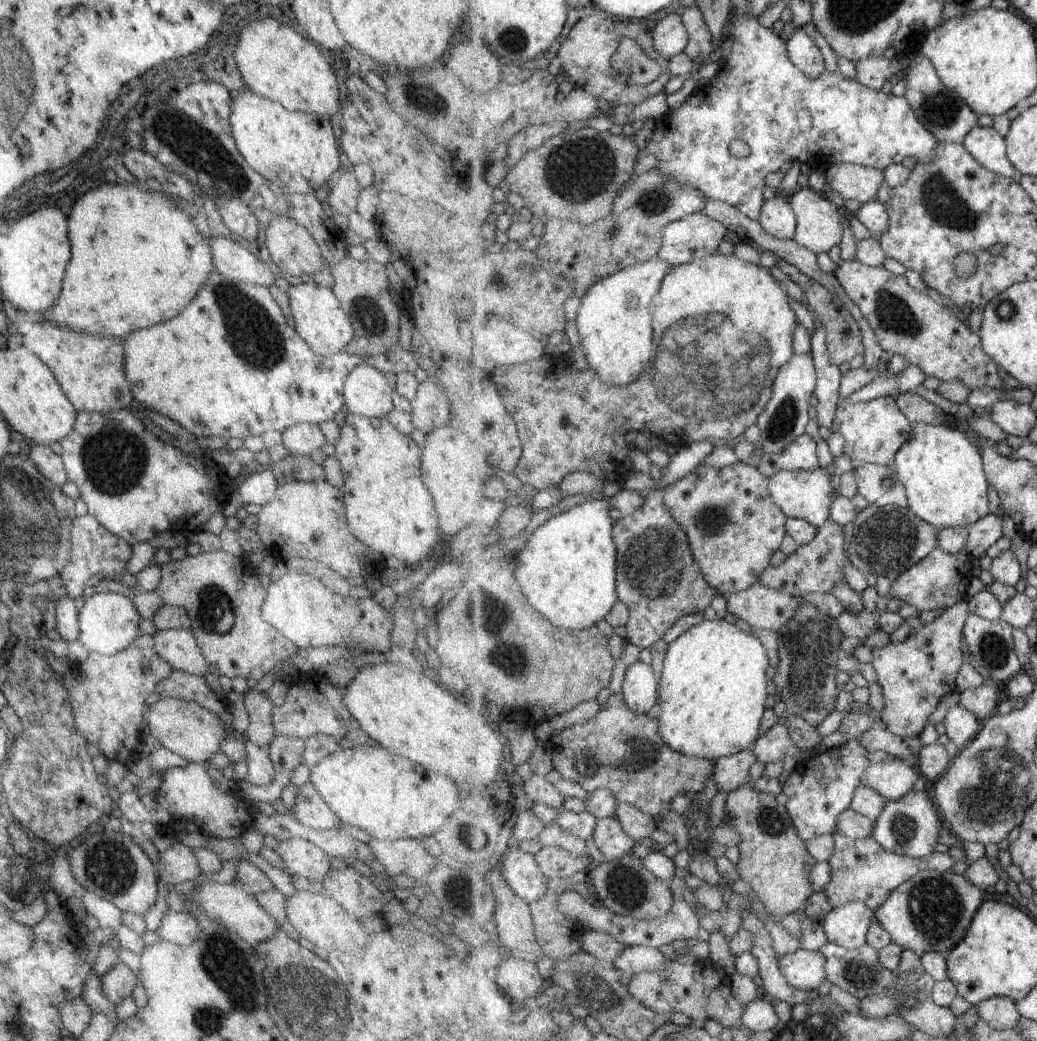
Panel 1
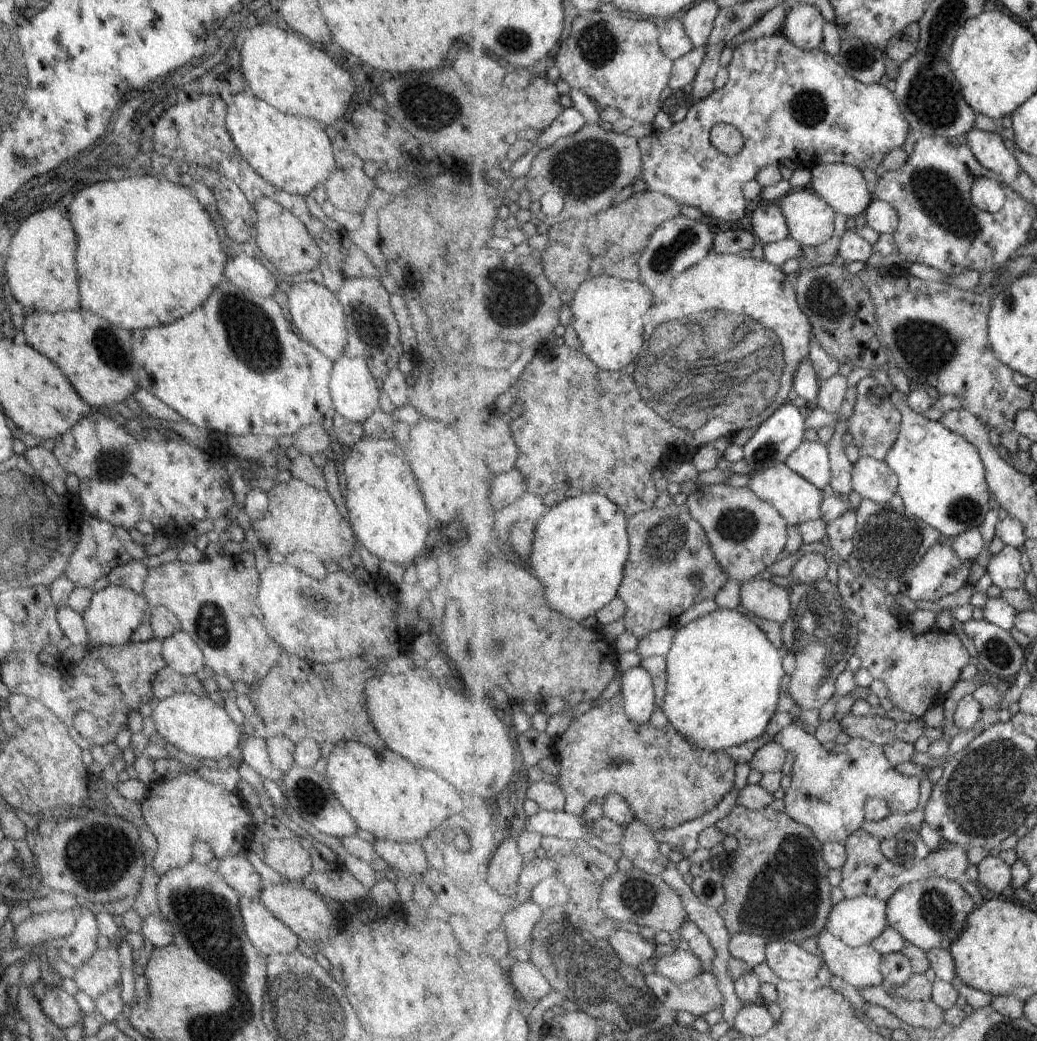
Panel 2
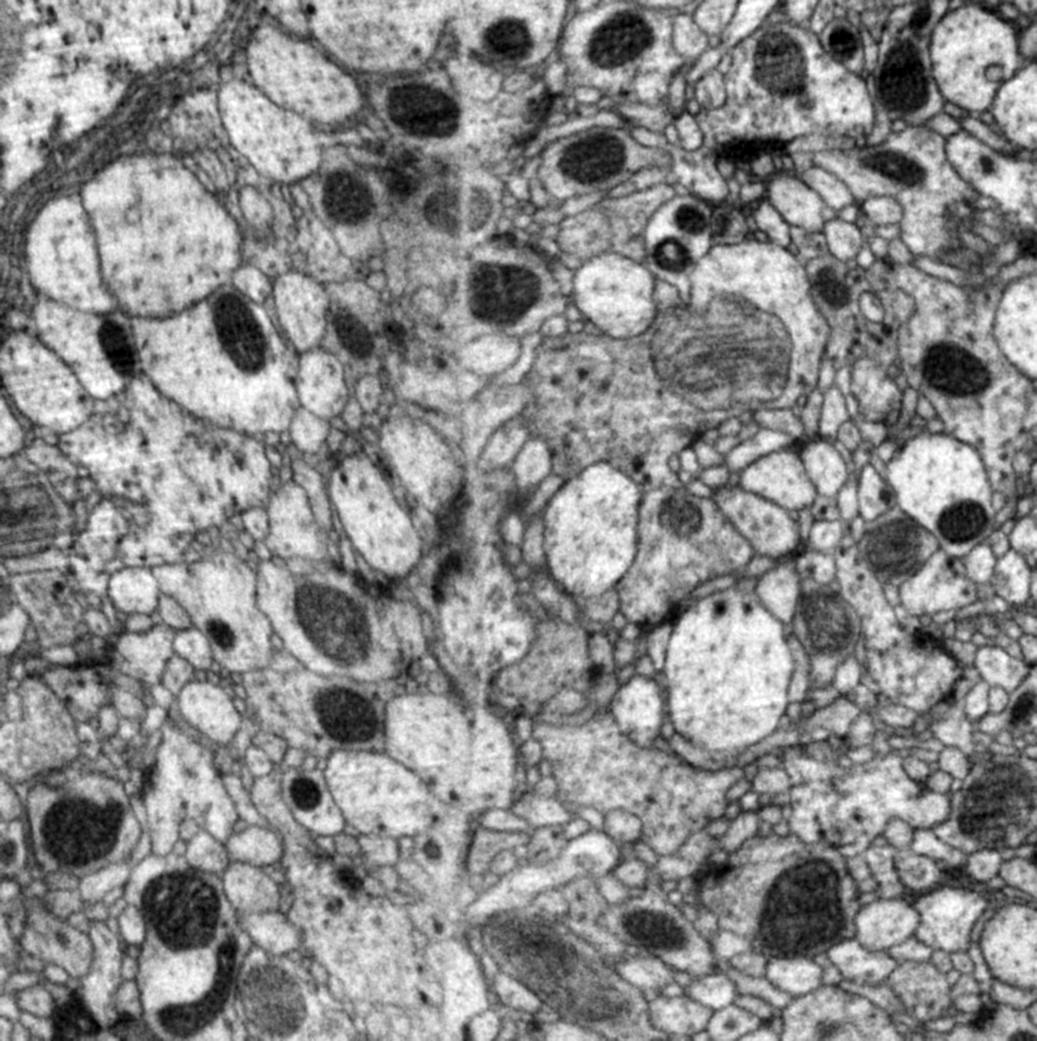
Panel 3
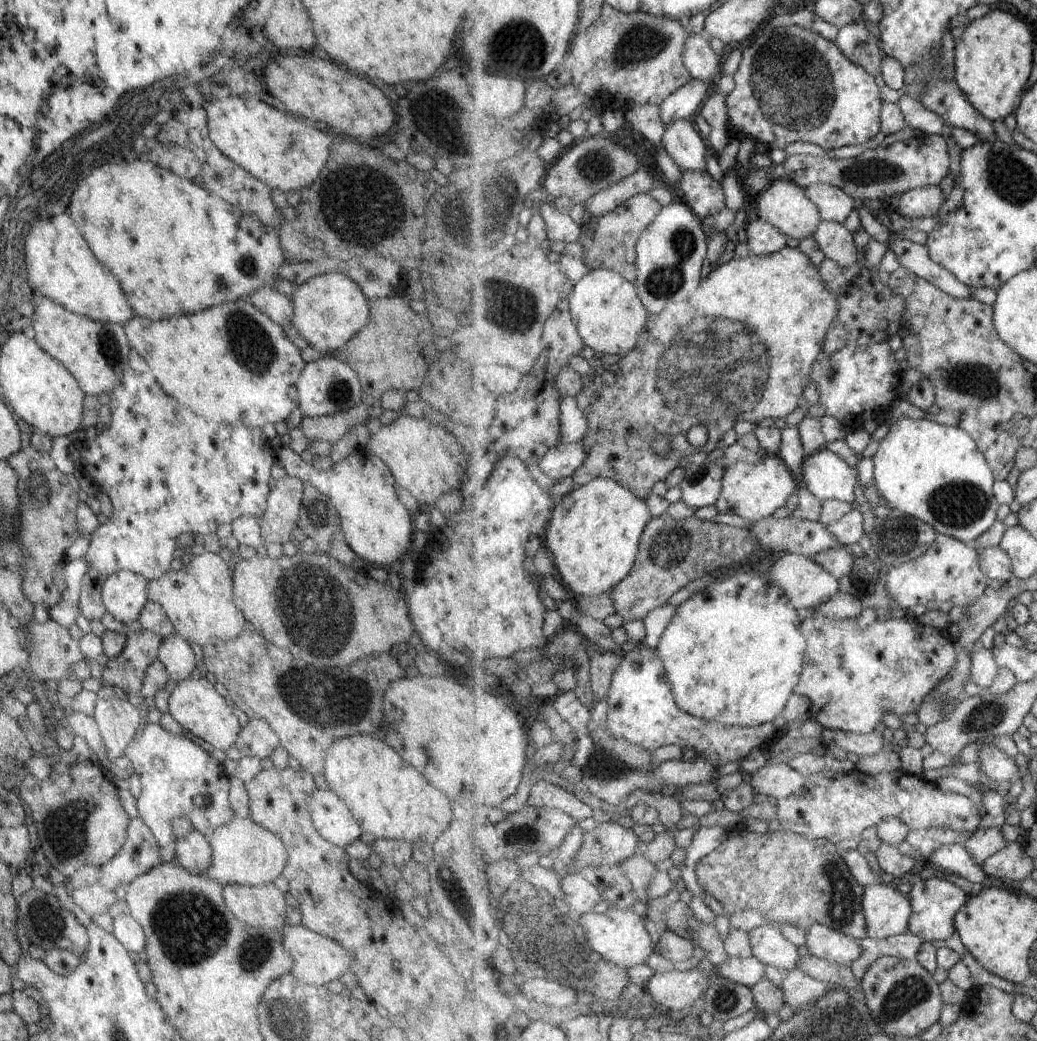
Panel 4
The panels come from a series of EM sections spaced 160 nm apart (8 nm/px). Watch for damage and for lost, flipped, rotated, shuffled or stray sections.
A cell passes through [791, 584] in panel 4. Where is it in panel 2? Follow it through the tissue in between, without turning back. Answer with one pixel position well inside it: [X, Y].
[763, 598]

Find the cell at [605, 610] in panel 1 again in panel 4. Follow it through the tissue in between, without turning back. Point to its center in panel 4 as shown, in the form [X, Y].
[596, 532]

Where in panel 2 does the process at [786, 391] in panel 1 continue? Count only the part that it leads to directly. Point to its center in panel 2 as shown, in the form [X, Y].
[776, 439]

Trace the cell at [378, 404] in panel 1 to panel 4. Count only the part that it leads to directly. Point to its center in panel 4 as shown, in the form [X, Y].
[327, 386]

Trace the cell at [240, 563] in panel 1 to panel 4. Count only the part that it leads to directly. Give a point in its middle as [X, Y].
[197, 600]

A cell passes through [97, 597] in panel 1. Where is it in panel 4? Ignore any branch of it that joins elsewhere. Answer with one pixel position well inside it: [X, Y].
[123, 595]

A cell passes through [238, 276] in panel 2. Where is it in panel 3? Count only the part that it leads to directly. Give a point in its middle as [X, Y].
[254, 285]

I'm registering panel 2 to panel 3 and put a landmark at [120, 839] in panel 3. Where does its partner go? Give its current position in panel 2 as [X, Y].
[124, 851]

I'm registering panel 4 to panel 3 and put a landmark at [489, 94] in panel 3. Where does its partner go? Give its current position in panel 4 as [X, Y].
[499, 97]

